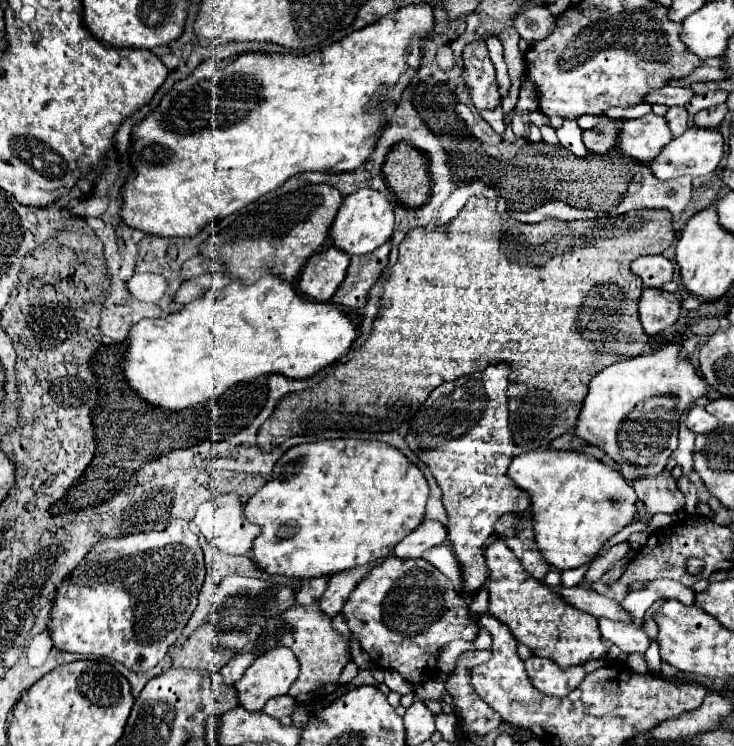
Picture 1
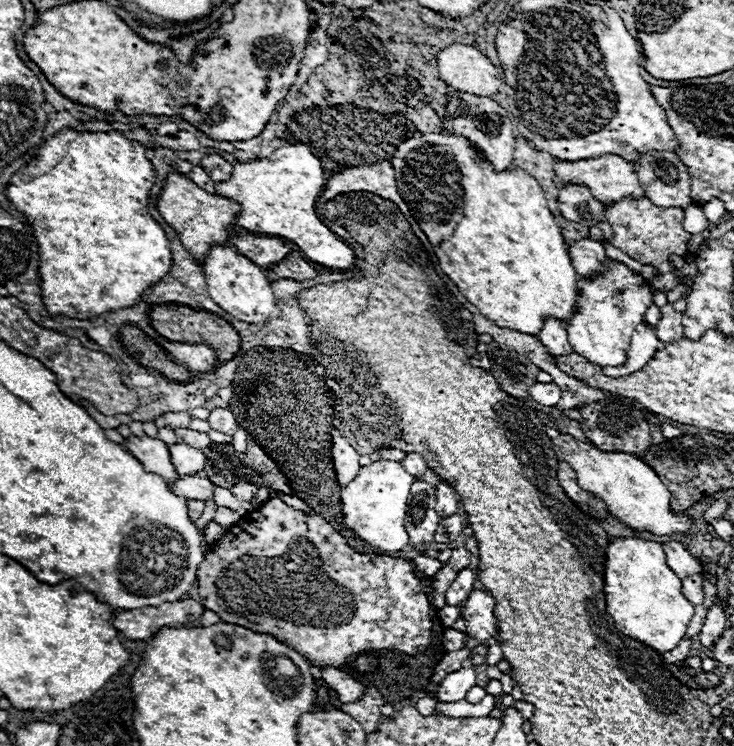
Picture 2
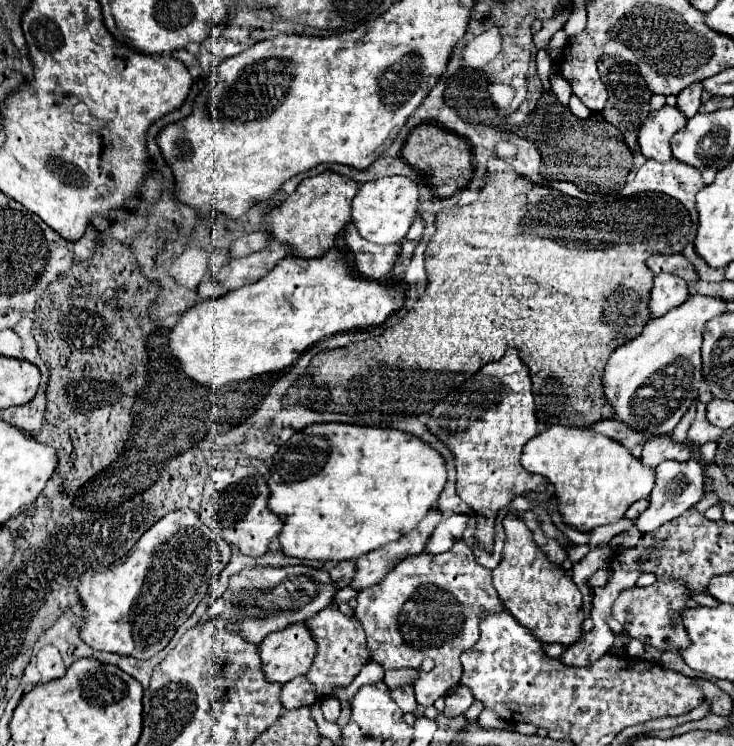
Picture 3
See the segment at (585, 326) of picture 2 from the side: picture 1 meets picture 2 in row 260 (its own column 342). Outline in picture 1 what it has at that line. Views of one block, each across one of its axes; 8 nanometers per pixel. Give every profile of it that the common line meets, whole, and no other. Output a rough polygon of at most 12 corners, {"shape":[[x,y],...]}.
{"shape":[[388,556],[342,614],[376,668],[418,686],[478,624],[424,558]]}

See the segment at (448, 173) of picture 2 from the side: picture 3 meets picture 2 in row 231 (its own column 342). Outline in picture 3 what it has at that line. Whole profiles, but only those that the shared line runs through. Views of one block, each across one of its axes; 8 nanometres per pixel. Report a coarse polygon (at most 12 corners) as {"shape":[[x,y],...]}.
{"shape":[[344,422],[274,454],[282,552],[354,560],[436,506],[446,460]]}

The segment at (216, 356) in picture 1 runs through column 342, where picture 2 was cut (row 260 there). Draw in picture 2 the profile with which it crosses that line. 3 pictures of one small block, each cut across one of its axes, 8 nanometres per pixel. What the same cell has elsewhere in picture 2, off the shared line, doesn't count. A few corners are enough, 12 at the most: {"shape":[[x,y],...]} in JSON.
{"shape":[[304,144],[234,162],[218,194],[236,222],[282,236],[326,268],[354,252],[316,214],[326,184]]}

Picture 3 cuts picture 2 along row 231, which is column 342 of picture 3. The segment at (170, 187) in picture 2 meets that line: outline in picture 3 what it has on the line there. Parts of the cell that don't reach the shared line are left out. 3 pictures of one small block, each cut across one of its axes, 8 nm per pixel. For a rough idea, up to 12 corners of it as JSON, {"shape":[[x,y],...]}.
{"shape":[[304,178],[266,216],[302,258],[332,248],[352,222],[358,182]]}

